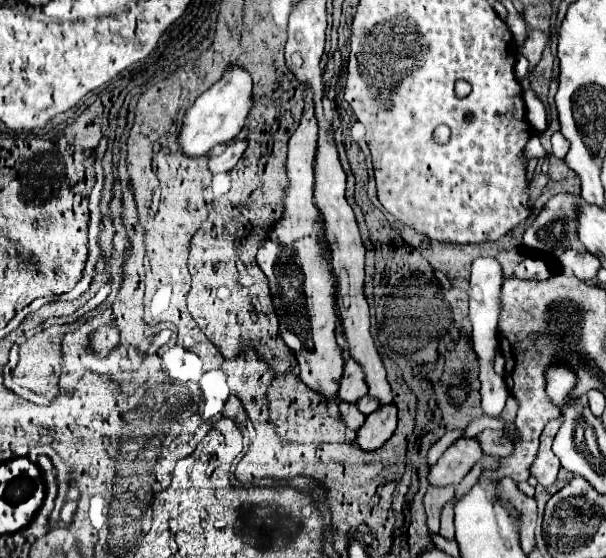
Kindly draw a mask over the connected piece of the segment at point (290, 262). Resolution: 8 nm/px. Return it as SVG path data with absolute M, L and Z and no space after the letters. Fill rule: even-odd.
M307 100L301 124L289 140L289 186L283 196L285 214L259 248L257 262L269 278L273 304L281 322L281 338L297 356L301 380L327 400L337 400L337 384L343 376L345 360L335 342L335 282L331 280L331 270L323 260L325 246L319 242L321 226L313 204L313 156L317 152L317 132L319 128L317 118L313 116L313 104Z

